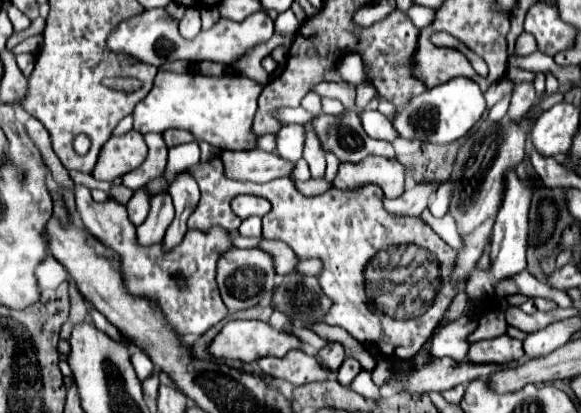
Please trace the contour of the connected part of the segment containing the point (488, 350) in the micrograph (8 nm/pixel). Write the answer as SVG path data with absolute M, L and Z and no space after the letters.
M499 335L495 339L483 339L471 343L467 359L471 363L511 363L511 361L519 361L523 355L525 353L521 341L509 335Z

